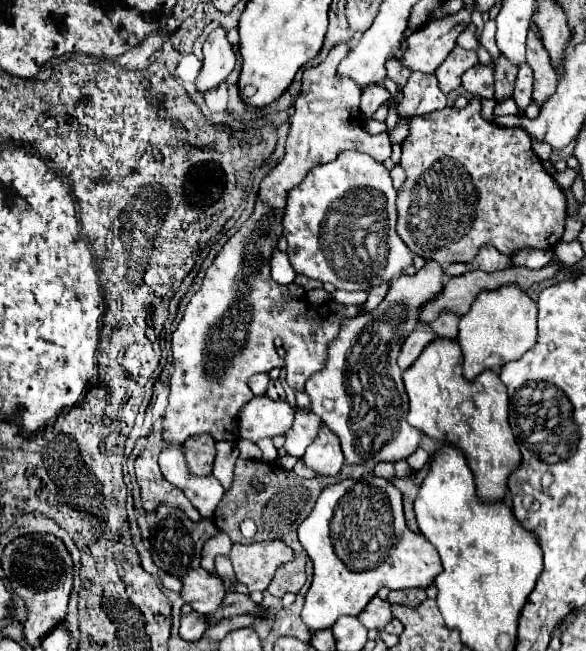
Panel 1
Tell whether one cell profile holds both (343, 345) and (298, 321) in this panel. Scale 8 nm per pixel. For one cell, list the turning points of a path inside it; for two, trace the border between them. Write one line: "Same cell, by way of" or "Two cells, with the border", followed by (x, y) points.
Two cells, with the border (314, 375), (324, 370), (327, 366), (328, 350), (331, 348), (333, 341), (338, 337), (343, 321), (348, 318), (356, 318), (362, 312)

